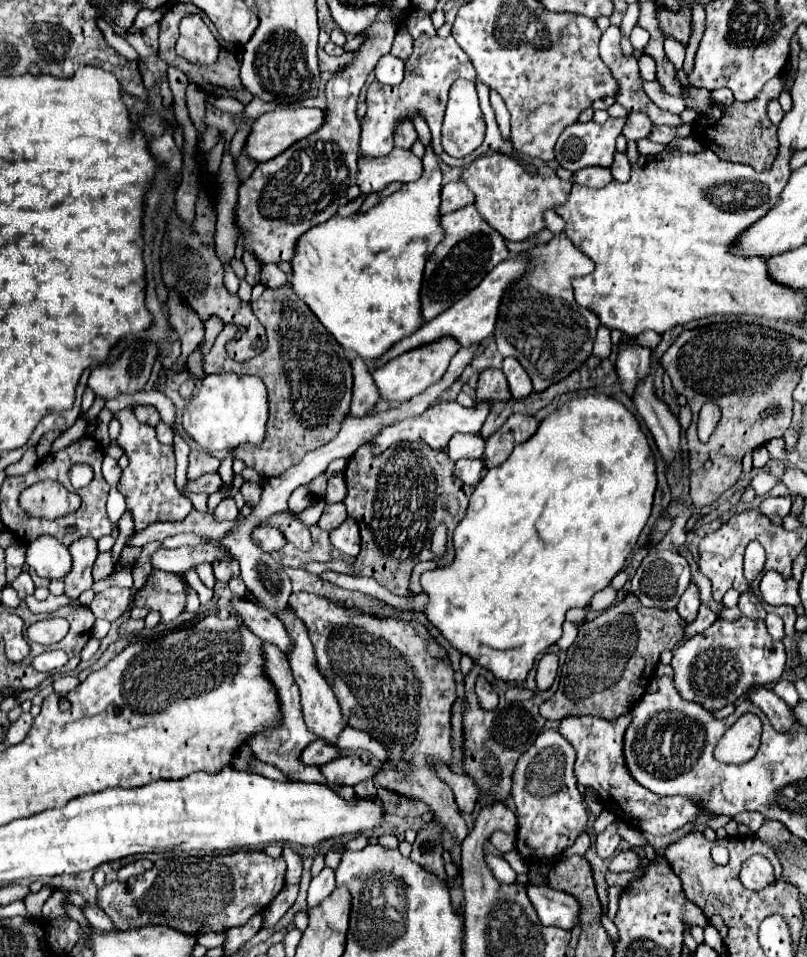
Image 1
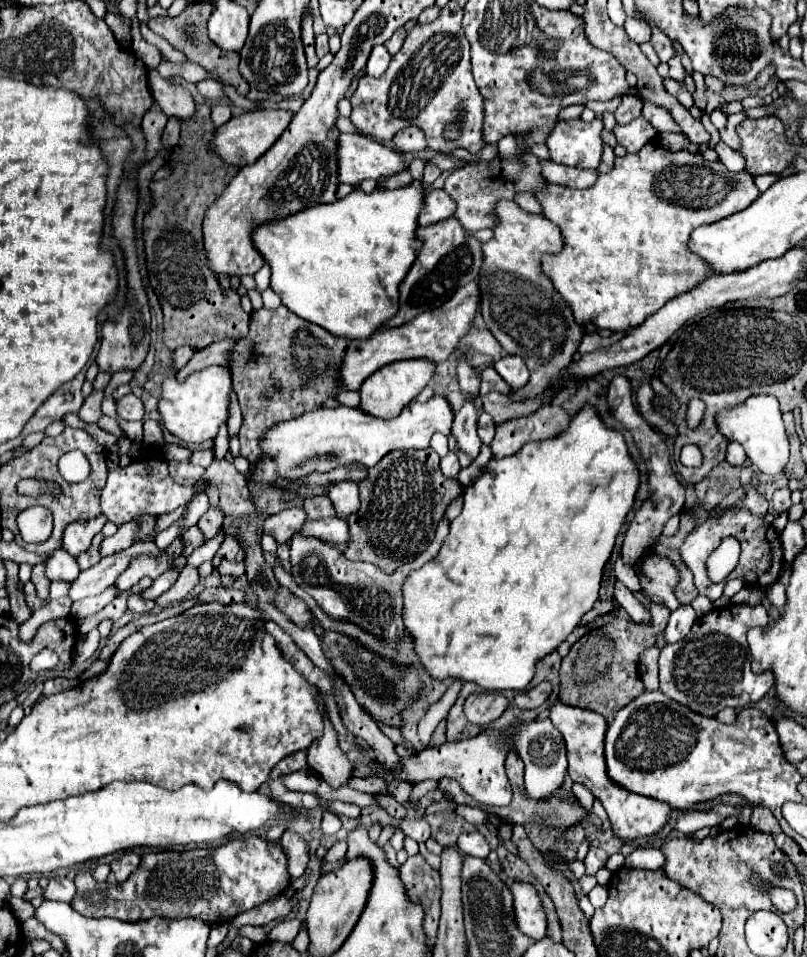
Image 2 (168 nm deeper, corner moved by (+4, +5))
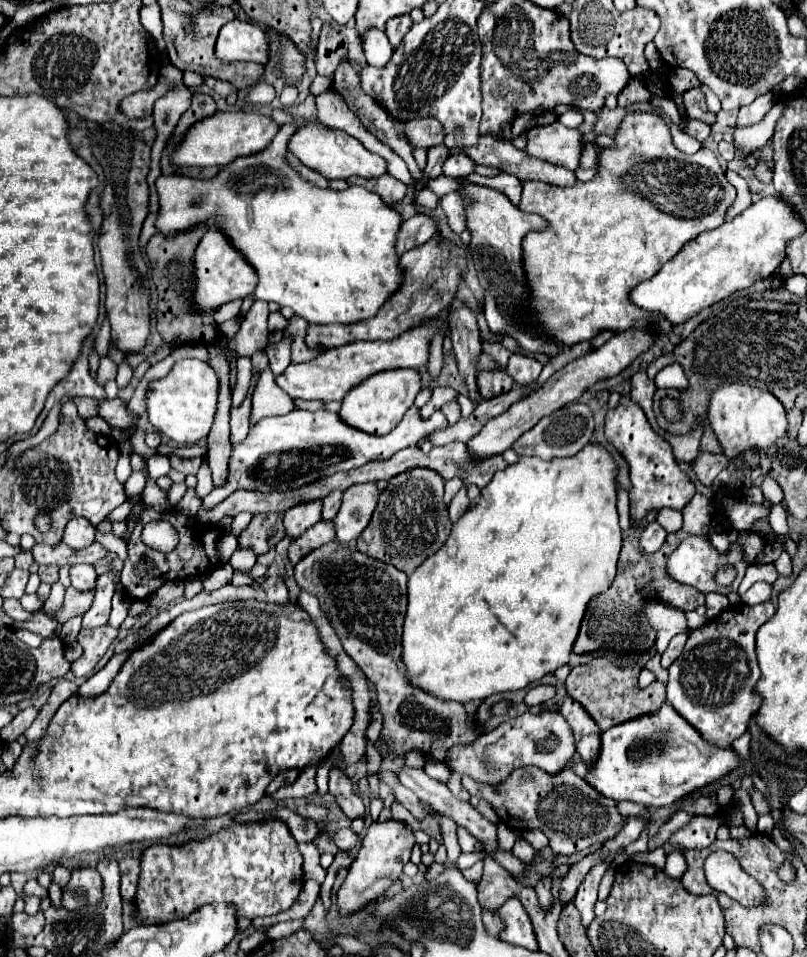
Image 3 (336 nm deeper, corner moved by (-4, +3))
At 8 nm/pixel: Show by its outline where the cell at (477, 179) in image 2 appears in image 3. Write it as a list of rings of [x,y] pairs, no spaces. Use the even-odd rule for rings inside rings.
[[[454,190],[454,192],[446,194],[440,200],[440,204],[444,208],[444,214],[448,218],[448,226],[452,228],[452,232],[462,234],[466,230],[466,200],[464,200],[464,196],[458,190]]]

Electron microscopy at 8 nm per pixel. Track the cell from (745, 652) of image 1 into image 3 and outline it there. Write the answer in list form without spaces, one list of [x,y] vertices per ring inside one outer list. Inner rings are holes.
[[[740,602],[730,606],[718,618],[692,630],[682,654],[668,668],[668,702],[716,746],[732,744],[734,738],[748,728],[748,720],[762,704],[760,694],[754,690],[760,678],[754,642],[758,628],[768,622],[774,612],[772,602],[756,606]]]

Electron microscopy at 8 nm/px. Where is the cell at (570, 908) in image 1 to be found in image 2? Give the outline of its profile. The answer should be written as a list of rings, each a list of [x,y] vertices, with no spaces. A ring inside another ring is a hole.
[[[514,882],[510,884],[510,892],[512,892],[512,906],[514,906],[514,922],[518,926],[518,930],[534,940],[542,940],[546,936],[546,914],[540,906],[540,898],[536,894],[536,890],[530,884],[522,884],[522,882]]]

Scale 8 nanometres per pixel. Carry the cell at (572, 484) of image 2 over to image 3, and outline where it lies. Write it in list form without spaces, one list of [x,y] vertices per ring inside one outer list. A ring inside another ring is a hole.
[[[590,442],[580,450],[580,454],[572,458],[520,458],[516,464],[510,464],[506,470],[494,474],[492,482],[484,486],[480,498],[470,504],[470,508],[460,516],[460,520],[452,526],[452,532],[444,546],[428,556],[416,572],[408,578],[408,612],[404,620],[404,636],[402,636],[402,656],[408,668],[410,682],[424,692],[430,692],[442,700],[484,700],[492,694],[522,690],[528,684],[540,680],[542,676],[554,672],[562,664],[568,662],[576,634],[580,630],[580,622],[584,618],[584,610],[588,602],[608,590],[616,576],[616,562],[622,548],[622,536],[618,526],[618,510],[616,510],[616,484],[618,484],[618,466],[612,454],[598,442]]]

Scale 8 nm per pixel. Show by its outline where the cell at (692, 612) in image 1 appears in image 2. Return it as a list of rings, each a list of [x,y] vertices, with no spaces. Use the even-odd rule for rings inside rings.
[[[680,606],[678,610],[674,610],[670,614],[668,626],[664,630],[664,640],[668,644],[674,644],[674,642],[682,640],[690,632],[694,620],[696,620],[696,612],[692,610],[692,606]]]

